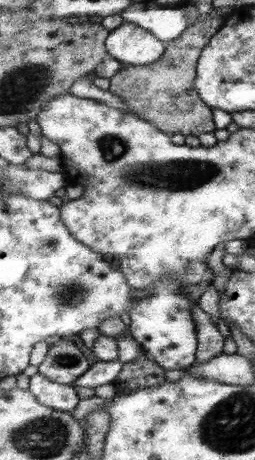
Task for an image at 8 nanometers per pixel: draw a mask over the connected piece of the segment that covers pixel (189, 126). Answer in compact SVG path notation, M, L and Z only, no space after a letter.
M224 18L204 19L183 30L178 39L170 42L166 52L152 65L138 66L138 76L114 76L110 93L120 96L129 110L141 119L154 122L161 131L182 136L200 136L214 132L212 109L200 98L194 87L197 60L212 36L224 25Z

